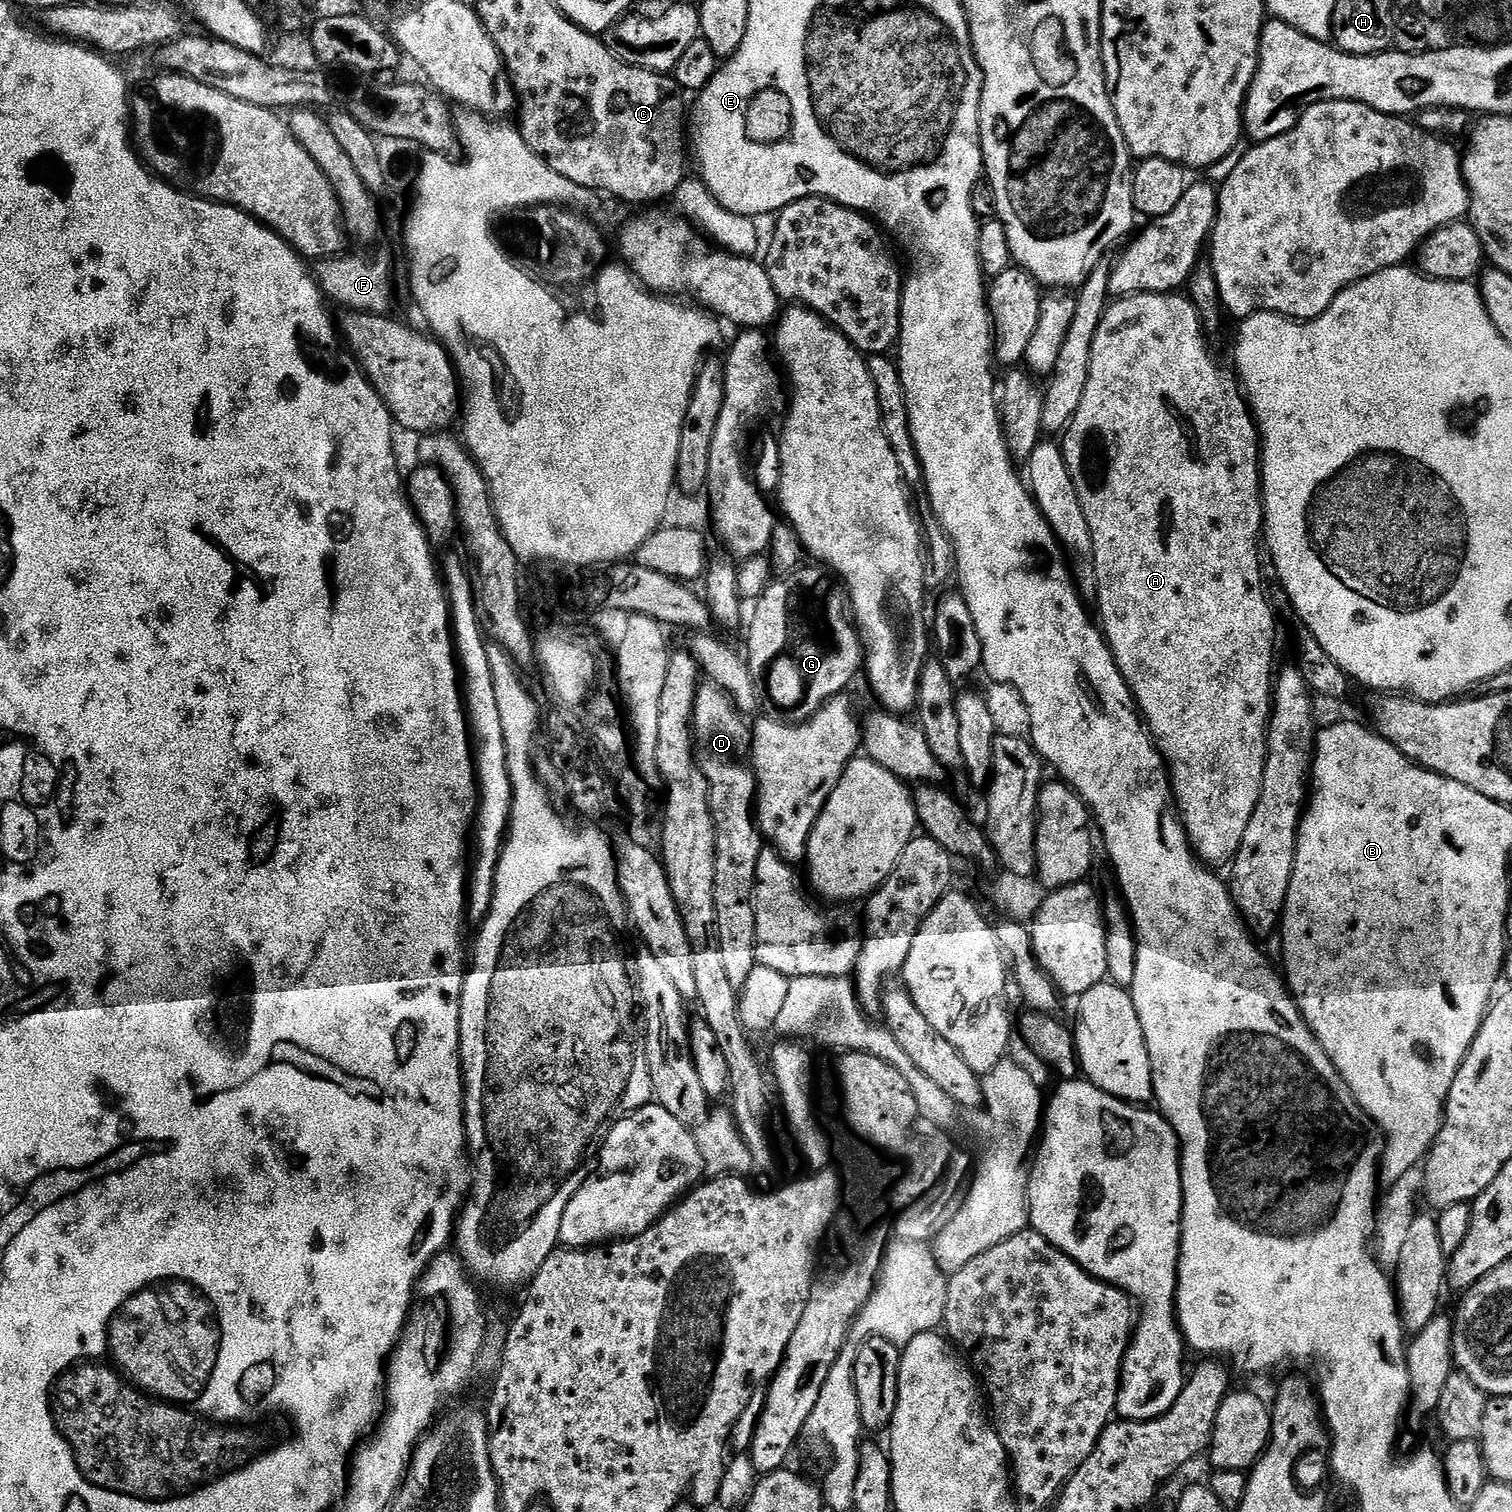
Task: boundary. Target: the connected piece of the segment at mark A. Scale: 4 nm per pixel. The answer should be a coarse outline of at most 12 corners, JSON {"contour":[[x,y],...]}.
{"contour":[[1187,295],[1109,303],[1063,433],[1188,842],[1274,699],[1260,429]]}

